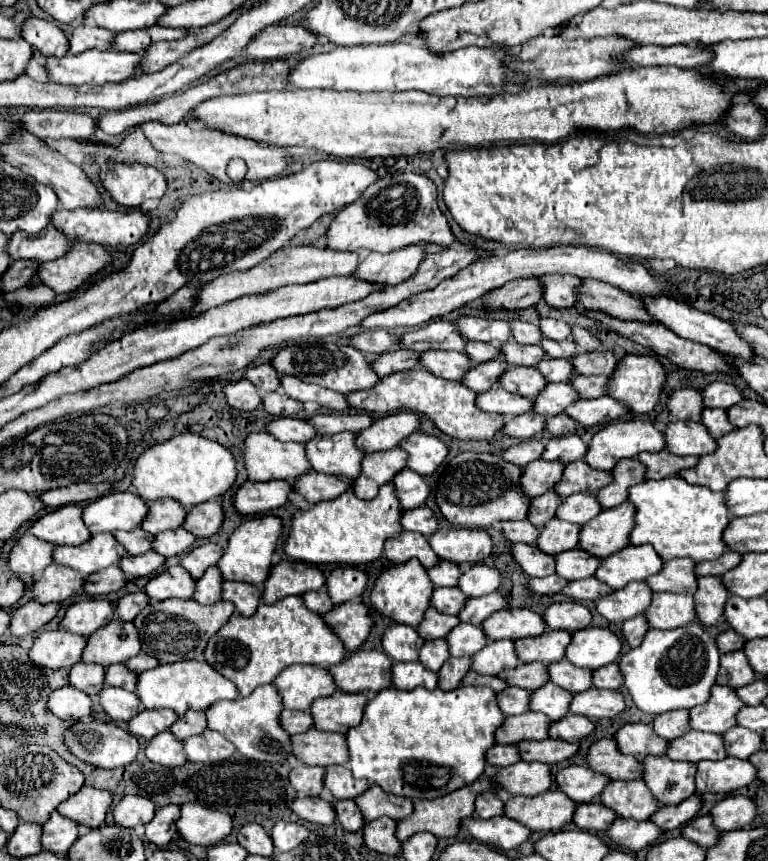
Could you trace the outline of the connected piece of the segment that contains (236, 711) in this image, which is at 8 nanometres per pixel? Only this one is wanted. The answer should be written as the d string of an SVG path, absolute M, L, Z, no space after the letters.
M268 684L268 686L258 686L246 698L214 702L204 710L204 714L208 728L228 738L244 758L260 762L282 762L292 756L292 750L290 750L290 736L278 724L280 710L282 710L280 694L272 684Z

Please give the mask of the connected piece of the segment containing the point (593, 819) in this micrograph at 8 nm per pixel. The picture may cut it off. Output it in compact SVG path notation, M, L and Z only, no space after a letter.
M586 802L586 804L578 804L576 812L572 816L572 822L586 832L604 832L612 820L616 818L616 814L612 814L612 810L608 810L604 804L600 802Z

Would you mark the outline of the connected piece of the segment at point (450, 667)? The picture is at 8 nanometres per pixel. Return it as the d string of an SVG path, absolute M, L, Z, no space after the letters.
M448 658L438 672L438 688L440 690L456 688L470 670L470 664L472 664L470 658Z

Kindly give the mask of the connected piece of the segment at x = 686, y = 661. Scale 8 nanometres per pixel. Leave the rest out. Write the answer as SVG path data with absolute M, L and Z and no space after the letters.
M692 622L674 630L648 630L642 644L618 658L618 668L636 708L646 714L662 714L680 708L694 708L708 700L718 674L718 648L706 630Z

